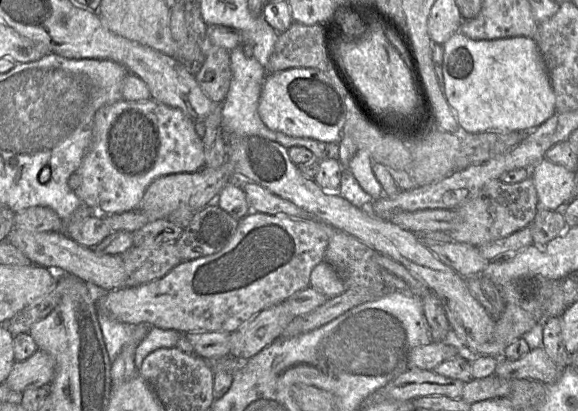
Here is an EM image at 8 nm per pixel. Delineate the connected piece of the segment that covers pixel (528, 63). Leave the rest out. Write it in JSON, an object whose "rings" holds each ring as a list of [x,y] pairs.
{"rings":[[[454,33],[443,45],[445,98],[456,120],[468,133],[530,132],[555,113],[555,93],[542,54],[532,38],[518,36],[494,40],[473,40]]]}

